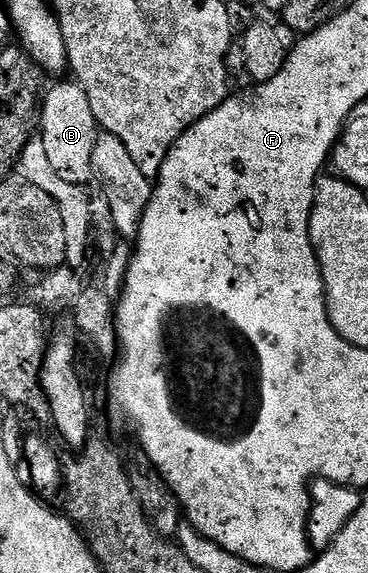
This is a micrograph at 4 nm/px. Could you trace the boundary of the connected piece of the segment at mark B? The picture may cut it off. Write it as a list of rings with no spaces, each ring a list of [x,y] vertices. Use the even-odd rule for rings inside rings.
[[[75,81],[69,83],[57,83],[53,88],[44,92],[41,101],[41,114],[39,116],[39,138],[43,141],[43,150],[47,152],[47,158],[51,161],[51,165],[55,169],[55,173],[59,173],[59,177],[63,177],[63,181],[71,181],[71,185],[80,187],[88,184],[89,178],[94,178],[93,169],[93,153],[95,151],[95,141],[99,134],[97,118],[95,113],[91,113],[91,101],[87,101],[87,93]]]

